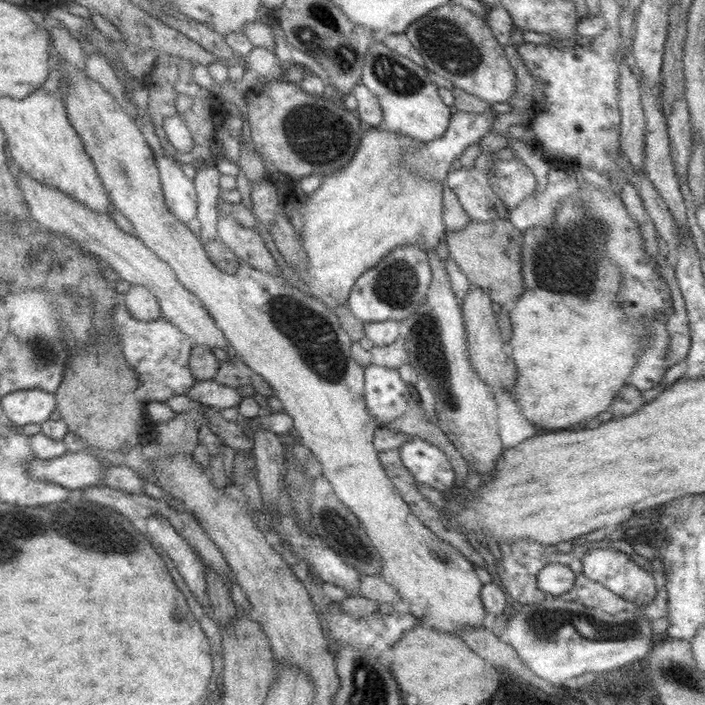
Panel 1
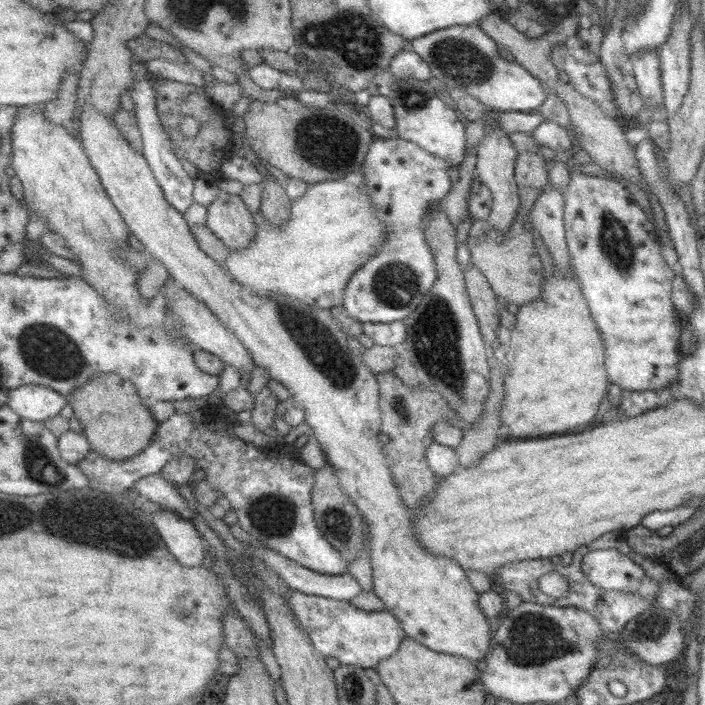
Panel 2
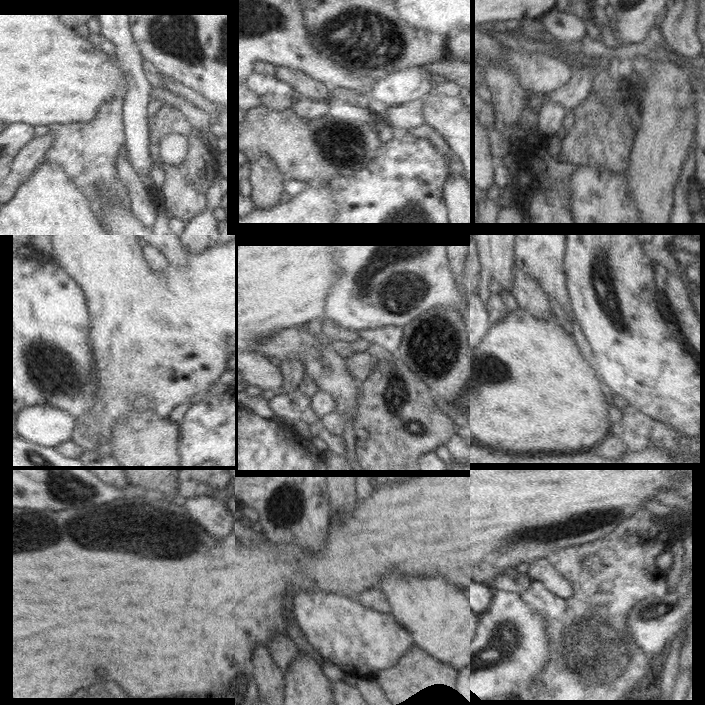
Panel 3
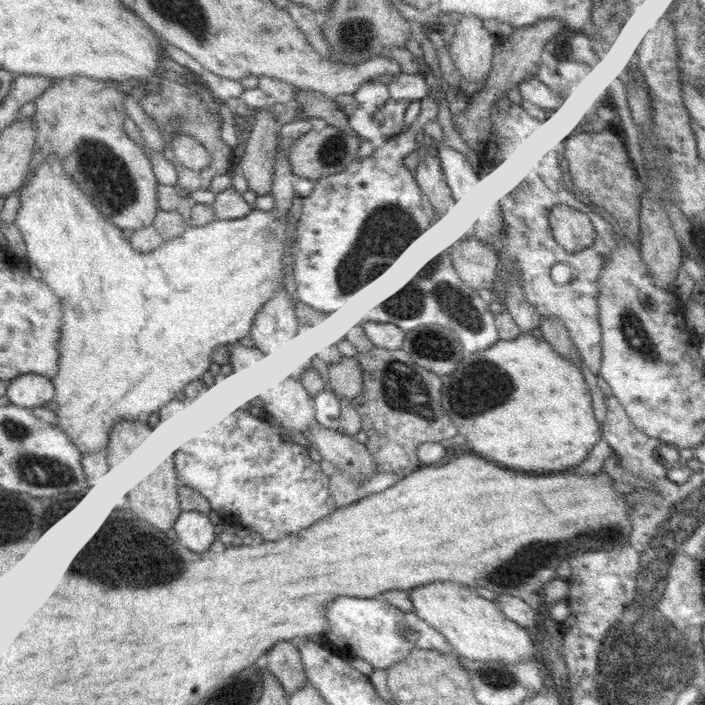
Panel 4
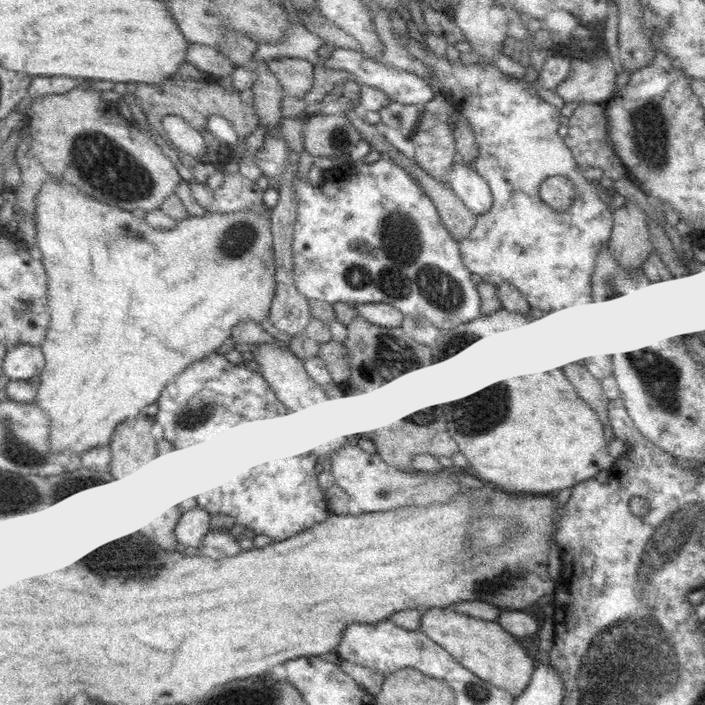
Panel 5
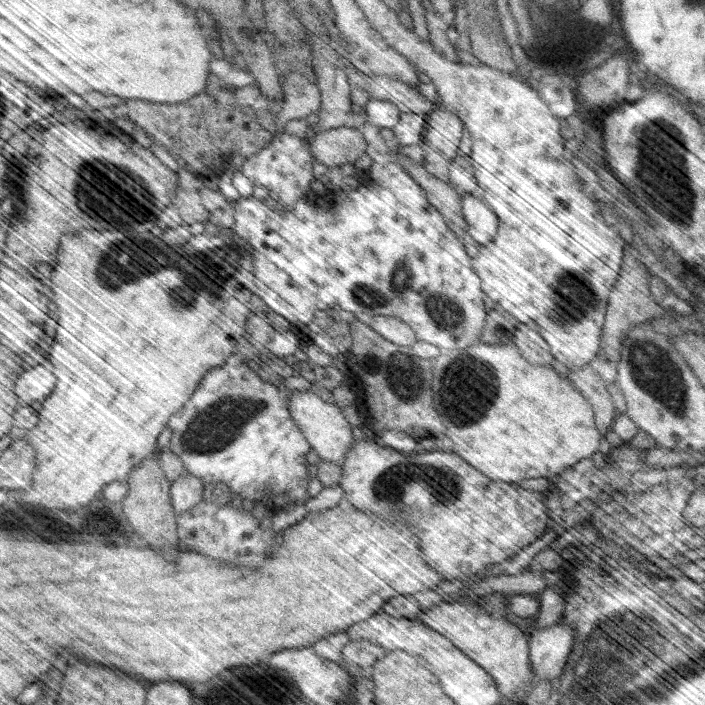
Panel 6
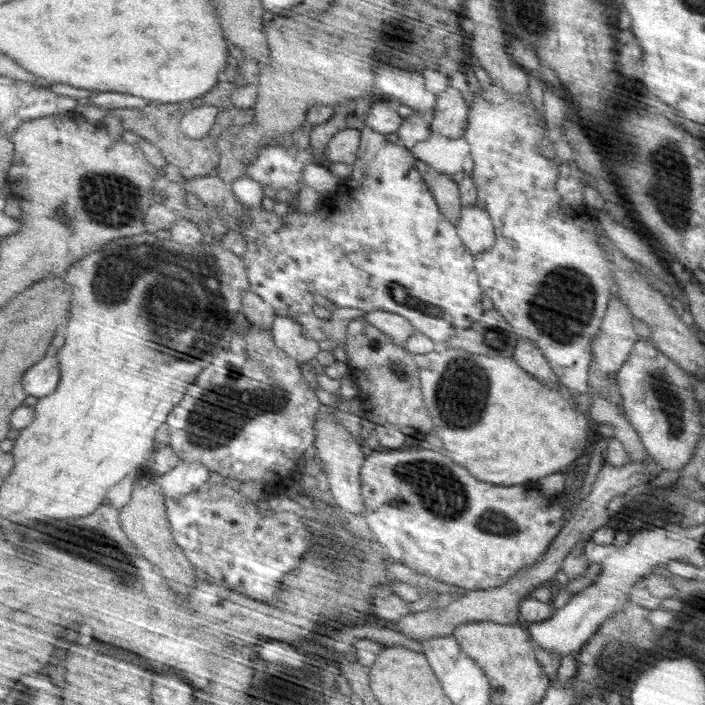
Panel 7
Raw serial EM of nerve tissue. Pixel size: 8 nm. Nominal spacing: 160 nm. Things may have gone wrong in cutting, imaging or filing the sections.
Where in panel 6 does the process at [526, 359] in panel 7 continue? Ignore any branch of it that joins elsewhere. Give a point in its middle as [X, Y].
[527, 339]

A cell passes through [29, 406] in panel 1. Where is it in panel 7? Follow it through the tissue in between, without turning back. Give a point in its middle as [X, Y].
[41, 381]

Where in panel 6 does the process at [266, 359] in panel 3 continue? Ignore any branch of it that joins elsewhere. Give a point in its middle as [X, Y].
[330, 436]

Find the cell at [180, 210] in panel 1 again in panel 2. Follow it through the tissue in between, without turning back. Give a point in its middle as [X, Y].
[179, 186]

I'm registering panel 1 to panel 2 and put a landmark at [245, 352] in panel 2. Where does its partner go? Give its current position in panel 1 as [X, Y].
[247, 353]

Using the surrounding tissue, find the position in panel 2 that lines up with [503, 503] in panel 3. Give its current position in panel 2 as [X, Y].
[524, 503]

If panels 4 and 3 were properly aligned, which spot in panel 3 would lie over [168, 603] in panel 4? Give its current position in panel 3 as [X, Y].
[185, 575]

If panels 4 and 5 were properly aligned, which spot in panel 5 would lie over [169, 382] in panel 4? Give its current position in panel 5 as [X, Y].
[170, 365]

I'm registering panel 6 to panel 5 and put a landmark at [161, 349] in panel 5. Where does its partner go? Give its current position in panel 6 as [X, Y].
[169, 371]

